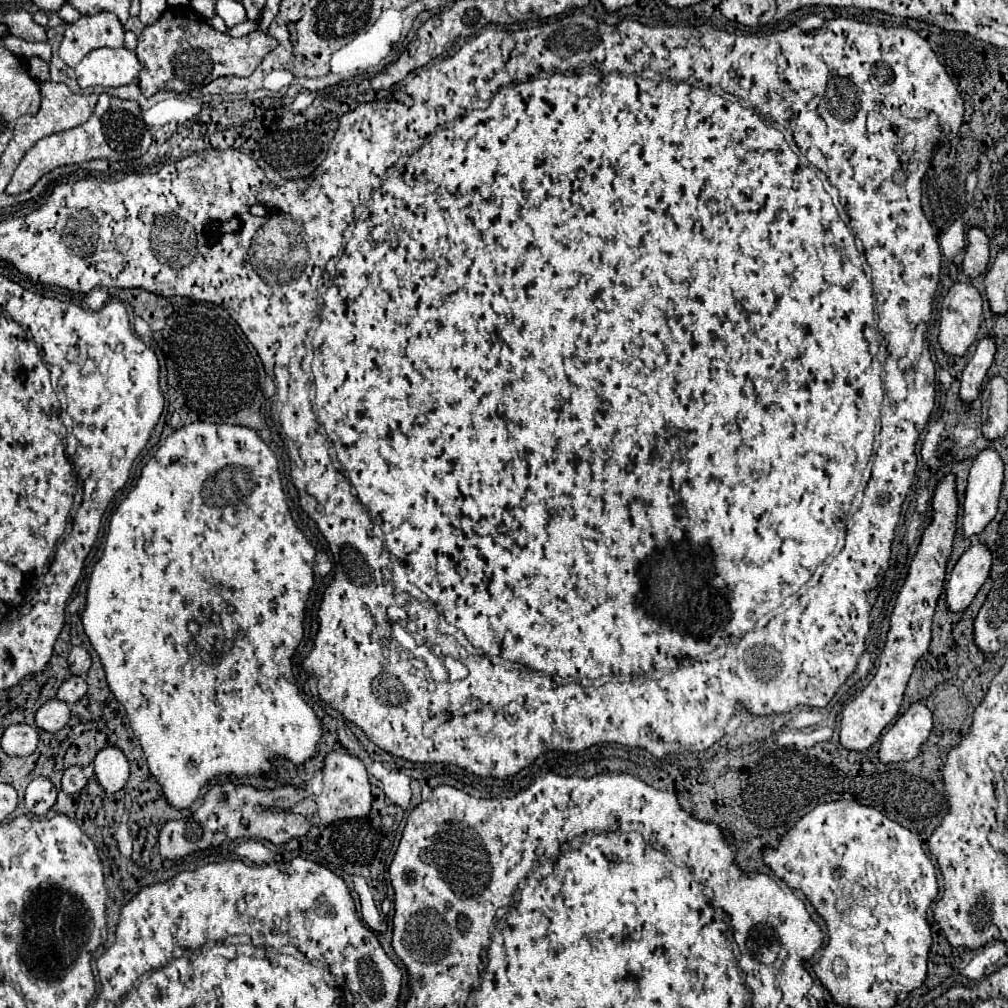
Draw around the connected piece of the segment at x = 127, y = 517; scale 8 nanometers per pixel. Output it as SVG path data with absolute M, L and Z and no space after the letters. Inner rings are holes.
M191 423L187 427L181 427L173 435L165 439L165 443L157 449L157 453L147 461L147 465L141 471L141 477L133 491L125 497L125 501L119 505L115 515L109 521L107 543L103 557L95 563L89 587L87 587L87 603L83 611L83 629L99 655L107 685L113 691L115 699L125 707L127 719L131 723L131 729L135 737L141 743L141 749L145 753L147 765L151 775L161 785L161 791L167 799L167 803L175 809L187 809L197 797L203 785L207 785L217 775L235 775L235 777L247 777L247 775L267 775L271 779L277 777L277 771L271 763L271 757L279 755L287 761L291 761L295 767L301 767L305 761L313 759L317 755L317 745L323 735L321 719L315 715L311 705L307 705L295 685L295 677L291 671L291 657L297 649L297 645L303 639L303 619L305 619L305 603L309 599L309 593L313 589L313 559L315 549L303 535L303 531L295 525L291 511L287 503L283 501L285 493L279 479L279 463L267 443L249 427L241 425L215 425L215 423ZM227 607L235 607L235 613L229 613ZM211 613L221 615L221 625L211 625L209 617ZM193 619L201 625L201 631L197 635L197 643L203 649L221 649L225 641L233 643L233 649L217 659L213 667L203 665L199 659L199 653L189 655L187 643L191 635L187 633L187 621Z

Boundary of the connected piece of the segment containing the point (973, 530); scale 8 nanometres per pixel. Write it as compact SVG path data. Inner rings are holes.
M993 449L981 451L969 471L963 501L963 537L983 533L997 513L1003 483L1003 461Z

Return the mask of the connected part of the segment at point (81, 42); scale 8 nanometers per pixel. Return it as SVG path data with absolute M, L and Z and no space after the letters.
M101 11L91 17L81 17L75 23L67 25L59 57L69 67L75 67L93 49L123 47L123 35L123 25L109 11Z

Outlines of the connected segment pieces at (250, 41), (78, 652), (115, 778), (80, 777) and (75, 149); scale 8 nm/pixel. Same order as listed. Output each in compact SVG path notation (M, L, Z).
M169 7L155 25L145 27L139 35L139 45L135 53L141 63L139 87L145 97L153 97L161 89L189 93L193 89L205 87L207 83L223 75L247 77L277 45L277 41L263 31L253 31L247 37L235 39L227 33L211 29L207 21L189 19L189 13L195 11L191 7Z
M73 647L69 653L69 667L73 675L85 675L91 667L91 657L83 647Z
M105 747L95 757L95 777L107 793L115 793L125 787L129 779L129 763L121 749Z
M69 767L69 769L63 773L61 789L63 789L65 793L69 793L69 795L79 793L85 785L87 785L87 779L85 779L81 767Z
M107 93L99 95L97 107L91 119L79 127L69 131L61 131L49 137L39 139L21 159L19 167L15 169L5 193L17 195L29 191L43 175L53 171L55 167L83 163L91 159L105 159L105 161L129 161L141 157L151 145L151 133L141 117L141 107L135 101L119 101Z

